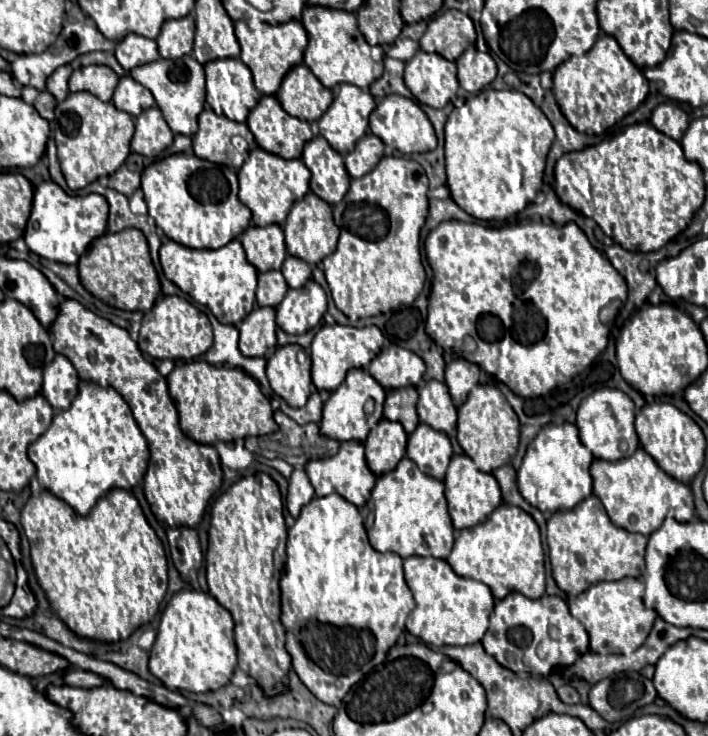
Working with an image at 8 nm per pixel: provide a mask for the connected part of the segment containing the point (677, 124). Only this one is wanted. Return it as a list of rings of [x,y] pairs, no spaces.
[[[665,102],[665,104],[659,104],[653,110],[651,124],[659,132],[663,132],[665,136],[673,138],[675,142],[681,142],[681,136],[683,136],[683,132],[689,126],[689,118],[687,118],[687,114],[679,106],[675,106],[671,102]]]

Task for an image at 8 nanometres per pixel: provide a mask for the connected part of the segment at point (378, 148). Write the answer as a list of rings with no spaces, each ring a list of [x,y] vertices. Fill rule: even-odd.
[[[365,134],[353,152],[349,152],[345,156],[345,168],[349,172],[351,178],[361,178],[363,174],[371,172],[375,168],[375,164],[383,158],[383,142],[373,136],[373,134]]]

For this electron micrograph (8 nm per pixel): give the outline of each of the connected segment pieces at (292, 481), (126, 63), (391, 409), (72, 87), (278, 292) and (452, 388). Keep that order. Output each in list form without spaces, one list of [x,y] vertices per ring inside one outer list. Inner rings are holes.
[[[293,470],[289,478],[289,492],[287,492],[287,510],[293,518],[299,516],[301,508],[311,502],[313,498],[313,486],[305,474],[305,470]]]
[[[129,34],[117,44],[115,58],[123,66],[123,70],[133,70],[147,62],[155,62],[159,60],[157,42],[139,34]]]
[[[413,386],[399,388],[399,390],[387,390],[383,416],[391,422],[399,422],[405,428],[405,432],[411,434],[419,424],[415,404],[417,404],[417,390]]]
[[[81,66],[69,78],[69,92],[91,92],[103,102],[111,102],[119,76],[109,66]]]
[[[279,270],[259,274],[259,286],[257,286],[257,304],[259,306],[277,308],[277,304],[285,296],[285,292],[287,292],[287,284]]]
[[[455,358],[451,364],[447,364],[445,384],[457,408],[467,400],[467,394],[479,382],[479,374],[481,374],[479,366],[475,366],[473,362],[467,362],[465,358]]]

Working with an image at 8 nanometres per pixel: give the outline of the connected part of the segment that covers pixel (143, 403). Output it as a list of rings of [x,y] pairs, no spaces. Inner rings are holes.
[[[63,300],[59,310],[59,318],[51,328],[55,352],[71,360],[83,382],[115,388],[133,410],[133,416],[147,438],[151,460],[145,474],[145,496],[151,512],[169,528],[195,528],[201,522],[211,496],[223,482],[217,450],[213,446],[193,442],[181,432],[177,408],[167,394],[167,380],[151,362],[143,360],[137,342],[127,330],[95,316],[75,300]]]

